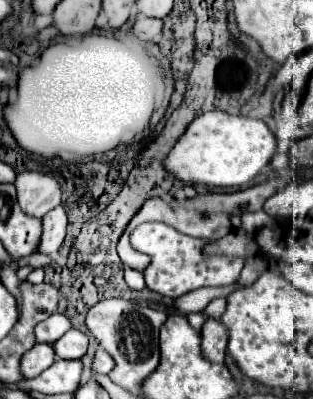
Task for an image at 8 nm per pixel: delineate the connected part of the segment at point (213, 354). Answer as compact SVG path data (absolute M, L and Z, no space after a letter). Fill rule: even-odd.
M207 319L201 329L201 353L211 363L225 363L227 329L217 319Z

